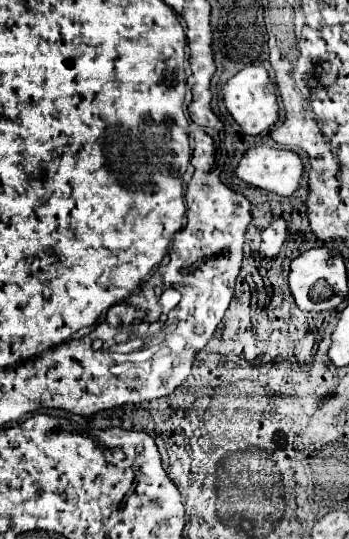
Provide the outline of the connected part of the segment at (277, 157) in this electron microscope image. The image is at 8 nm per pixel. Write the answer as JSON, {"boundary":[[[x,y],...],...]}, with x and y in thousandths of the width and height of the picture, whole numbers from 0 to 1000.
{"boundary":[[[719,273],[679,310],[679,328],[725,347],[840,362],[868,328],[868,295],[845,280],[782,273]]]}

